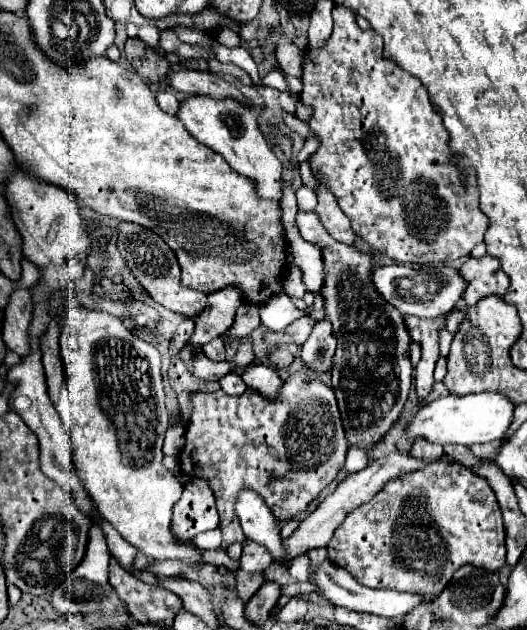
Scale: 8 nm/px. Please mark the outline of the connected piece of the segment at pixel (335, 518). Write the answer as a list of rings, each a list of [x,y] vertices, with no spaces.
[[[392,452],[390,456],[370,462],[364,470],[360,470],[360,472],[348,476],[346,480],[342,480],[342,482],[336,486],[336,490],[334,490],[330,496],[326,496],[324,502],[322,502],[312,514],[308,514],[308,516],[300,522],[300,526],[296,528],[296,532],[294,532],[290,538],[286,538],[286,556],[282,558],[282,562],[288,562],[290,558],[296,558],[296,556],[300,556],[300,554],[306,554],[306,552],[310,552],[310,550],[314,550],[314,548],[326,547],[326,544],[330,542],[330,536],[332,536],[334,530],[342,524],[342,520],[348,516],[348,512],[352,512],[354,508],[366,504],[388,480],[392,480],[392,478],[404,474],[404,472],[418,470],[418,468],[422,468],[422,466],[426,466],[426,462],[414,460],[408,452],[404,452],[404,454],[402,454],[402,452]]]

